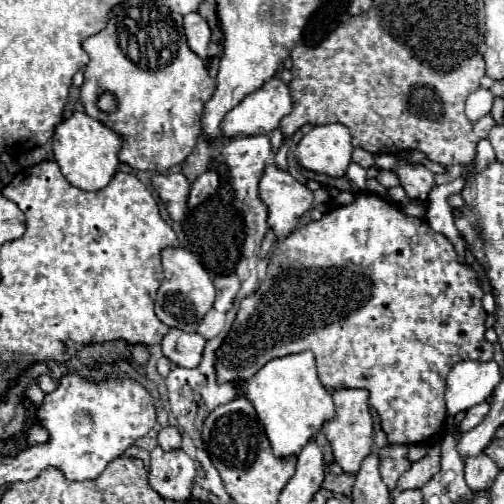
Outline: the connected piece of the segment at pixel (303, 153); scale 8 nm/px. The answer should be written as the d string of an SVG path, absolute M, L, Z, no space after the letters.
M344 124L314 126L296 144L294 154L306 170L344 176L352 158L350 132Z

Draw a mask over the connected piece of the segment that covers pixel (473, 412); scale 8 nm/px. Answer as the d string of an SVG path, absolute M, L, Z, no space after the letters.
M482 402L482 404L478 404L478 406L474 406L474 408L470 408L468 412L466 412L466 416L464 416L464 420L462 420L462 432L468 432L470 428L474 428L474 426L478 426L482 420L484 420L484 416L486 416L486 412L488 412L488 402Z

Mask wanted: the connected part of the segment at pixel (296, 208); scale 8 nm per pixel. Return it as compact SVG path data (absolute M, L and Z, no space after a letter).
M276 164L266 166L260 198L268 206L268 224L278 238L286 238L312 208L312 192Z

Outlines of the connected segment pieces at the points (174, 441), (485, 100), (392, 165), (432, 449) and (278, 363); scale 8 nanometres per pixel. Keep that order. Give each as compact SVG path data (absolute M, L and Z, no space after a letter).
M174 426L162 428L160 434L158 434L158 446L160 446L162 450L166 450L166 452L178 448L178 446L180 446L180 430L174 428Z
M478 88L478 92L470 94L466 100L466 116L470 116L470 120L482 118L484 114L490 112L492 102L494 102L492 92L486 88Z
M378 154L376 166L384 168L384 170L392 170L398 176L400 186L406 190L410 200L426 200L428 192L434 186L432 172L424 164L408 162L408 160L396 158L392 154Z
M440 444L428 446L428 452L422 460L414 462L398 480L398 490L422 488L436 472L440 470Z
M310 350L266 362L246 380L246 398L256 408L276 456L296 456L306 446L306 440L316 438L322 424L334 416L332 394L318 380L314 354Z

